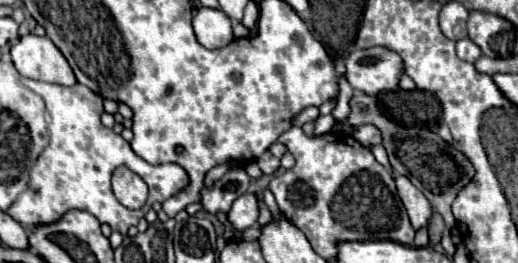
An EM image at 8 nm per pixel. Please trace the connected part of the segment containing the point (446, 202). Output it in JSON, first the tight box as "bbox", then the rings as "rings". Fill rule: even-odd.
{"bbox":[347,96,475,226],"rings":[[[353,96],[351,98],[351,114],[347,120],[351,126],[361,124],[373,124],[383,134],[383,144],[389,154],[391,166],[397,174],[409,176],[411,182],[425,194],[425,198],[431,202],[431,206],[443,216],[447,226],[455,226],[455,218],[451,214],[451,204],[457,196],[457,192],[473,178],[475,170],[471,162],[453,146],[447,146],[435,132],[423,130],[423,128],[403,128],[399,124],[393,124],[389,118],[379,114],[379,104],[375,96]],[[407,156],[407,166],[405,166]]]}

